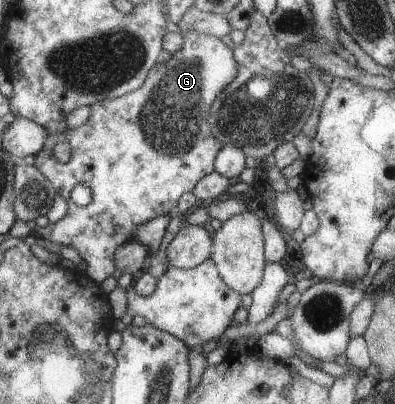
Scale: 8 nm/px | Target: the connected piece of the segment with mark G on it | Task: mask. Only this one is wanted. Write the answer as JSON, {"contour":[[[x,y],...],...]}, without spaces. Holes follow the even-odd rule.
{"contour":[[[185,32],[182,34],[183,44],[182,47],[173,52],[171,57],[164,63],[155,63],[149,72],[146,74],[146,79],[143,81],[143,84],[129,92],[111,100],[103,100],[97,102],[90,106],[90,115],[88,119],[80,126],[74,127],[72,129],[67,129],[65,132],[49,133],[41,150],[34,154],[34,165],[41,171],[41,174],[45,176],[47,180],[53,185],[53,188],[56,190],[56,194],[64,197],[65,202],[67,203],[66,214],[60,220],[47,223],[45,227],[36,227],[33,229],[33,236],[41,238],[44,242],[58,244],[61,246],[71,246],[76,250],[79,256],[85,261],[87,266],[84,273],[91,279],[93,282],[100,284],[102,280],[111,276],[114,269],[113,264],[113,252],[115,248],[124,242],[129,242],[133,239],[133,228],[137,228],[137,224],[145,224],[147,220],[153,220],[157,216],[163,214],[174,214],[176,209],[177,201],[183,193],[191,193],[195,183],[198,180],[201,180],[205,175],[208,175],[210,172],[214,171],[214,160],[215,155],[219,152],[219,149],[222,147],[222,144],[211,134],[209,130],[209,122],[207,122],[207,114],[209,114],[209,108],[211,108],[211,103],[217,94],[237,76],[237,63],[232,55],[232,50],[229,49],[220,38],[215,38],[214,36],[205,36],[205,34],[197,34],[197,32]],[[57,142],[67,142],[69,148],[71,148],[71,156],[69,156],[69,162],[65,164],[59,164],[53,156],[51,156],[51,148],[57,144]],[[77,184],[85,184],[91,193],[90,202],[85,205],[77,205],[71,201],[69,198],[69,192]]]}

